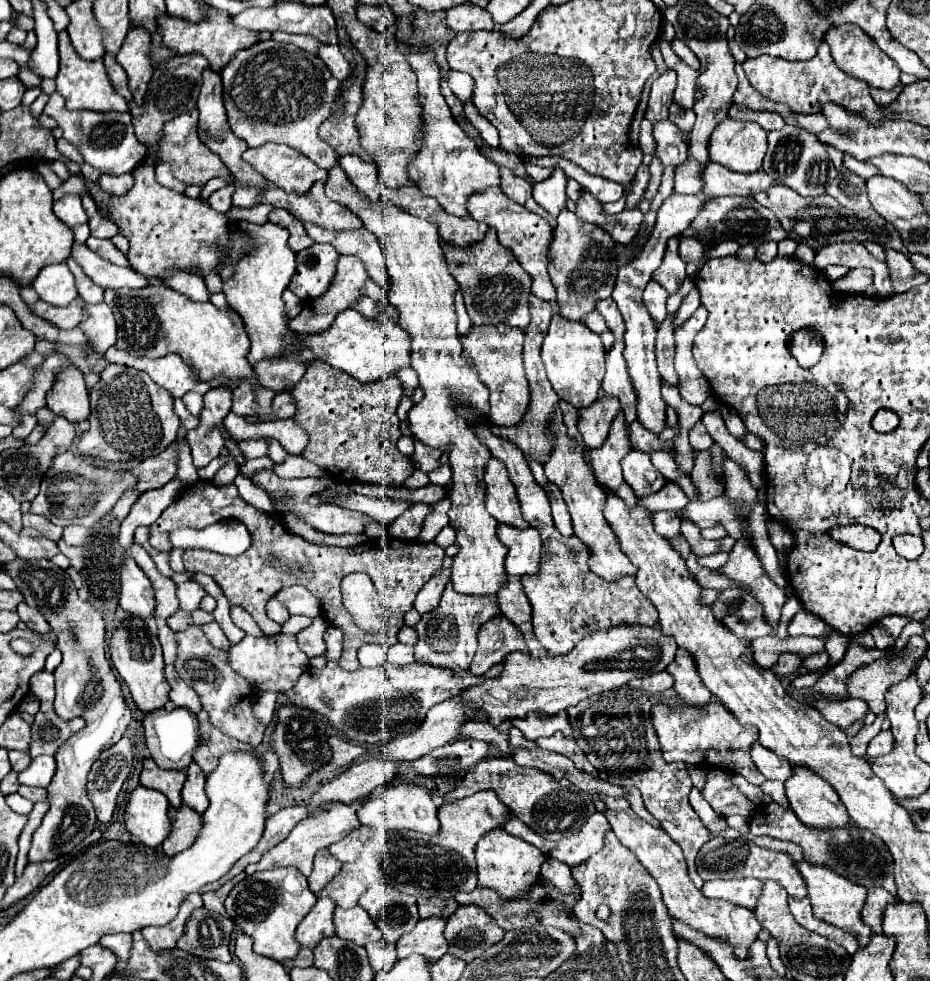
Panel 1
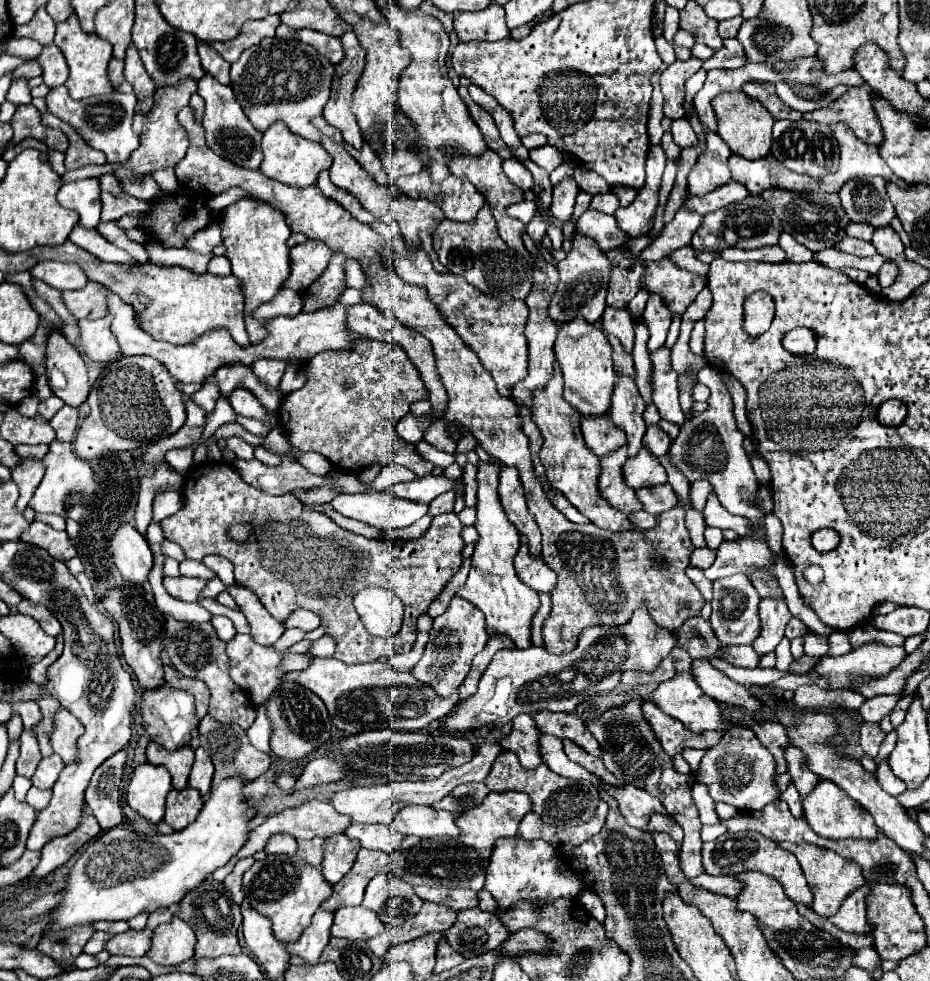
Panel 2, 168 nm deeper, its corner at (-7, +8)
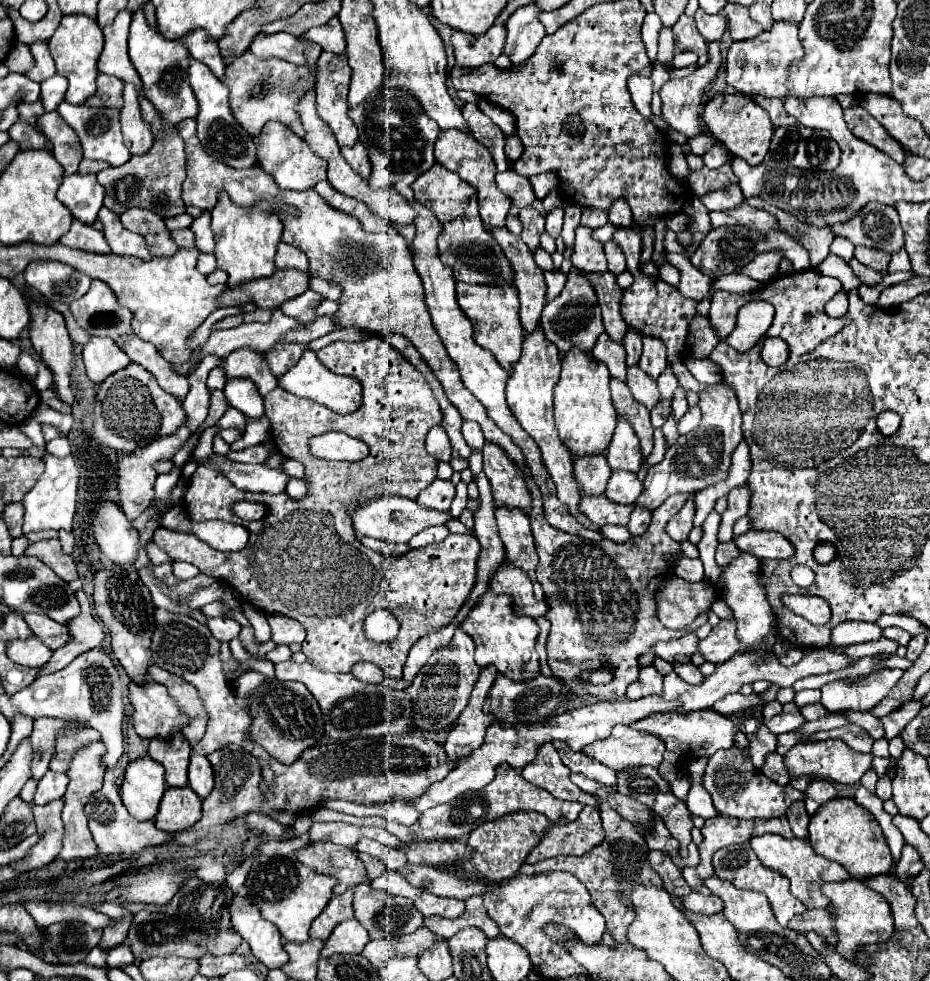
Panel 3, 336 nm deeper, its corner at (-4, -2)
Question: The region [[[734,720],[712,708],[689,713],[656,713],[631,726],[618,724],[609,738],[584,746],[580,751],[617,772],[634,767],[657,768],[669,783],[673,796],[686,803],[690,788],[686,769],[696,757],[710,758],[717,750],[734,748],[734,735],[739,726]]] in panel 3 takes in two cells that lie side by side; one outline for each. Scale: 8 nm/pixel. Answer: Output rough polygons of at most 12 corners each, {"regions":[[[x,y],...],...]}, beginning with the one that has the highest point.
{"regions":[[[709,708],[631,727],[665,744],[657,771],[686,803],[696,757],[734,748],[739,726]],[[618,724],[580,751],[619,772],[657,768],[665,744]]]}

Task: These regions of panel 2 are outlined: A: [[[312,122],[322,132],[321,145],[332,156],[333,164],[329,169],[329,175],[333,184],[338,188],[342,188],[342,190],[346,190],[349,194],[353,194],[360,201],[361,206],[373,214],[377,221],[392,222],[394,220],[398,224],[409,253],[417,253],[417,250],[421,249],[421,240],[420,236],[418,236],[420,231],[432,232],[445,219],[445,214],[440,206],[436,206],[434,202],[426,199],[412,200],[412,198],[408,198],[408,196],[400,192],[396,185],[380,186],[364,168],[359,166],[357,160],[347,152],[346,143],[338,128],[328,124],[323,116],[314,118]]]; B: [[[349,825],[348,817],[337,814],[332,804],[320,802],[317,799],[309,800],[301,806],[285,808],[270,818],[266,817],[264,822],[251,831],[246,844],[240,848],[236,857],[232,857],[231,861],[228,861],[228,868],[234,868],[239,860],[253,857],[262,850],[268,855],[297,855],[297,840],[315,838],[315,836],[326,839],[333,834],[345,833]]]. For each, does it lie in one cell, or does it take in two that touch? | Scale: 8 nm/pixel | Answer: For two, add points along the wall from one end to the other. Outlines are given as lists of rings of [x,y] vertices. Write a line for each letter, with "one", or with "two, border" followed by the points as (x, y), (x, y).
A: one
B: two, border (296, 840), (291, 835), (285, 833), (274, 833), (267, 840), (263, 850)

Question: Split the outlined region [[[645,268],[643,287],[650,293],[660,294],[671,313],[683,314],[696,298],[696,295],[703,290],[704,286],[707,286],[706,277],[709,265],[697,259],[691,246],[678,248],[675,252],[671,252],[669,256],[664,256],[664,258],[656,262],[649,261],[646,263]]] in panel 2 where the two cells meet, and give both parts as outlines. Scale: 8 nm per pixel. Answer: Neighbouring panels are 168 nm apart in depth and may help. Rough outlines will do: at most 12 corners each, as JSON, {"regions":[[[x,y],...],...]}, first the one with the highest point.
{"regions":[[[691,246],[670,257],[679,268],[707,277],[709,265],[697,259]],[[669,256],[647,262],[643,287],[683,314],[707,286]]]}

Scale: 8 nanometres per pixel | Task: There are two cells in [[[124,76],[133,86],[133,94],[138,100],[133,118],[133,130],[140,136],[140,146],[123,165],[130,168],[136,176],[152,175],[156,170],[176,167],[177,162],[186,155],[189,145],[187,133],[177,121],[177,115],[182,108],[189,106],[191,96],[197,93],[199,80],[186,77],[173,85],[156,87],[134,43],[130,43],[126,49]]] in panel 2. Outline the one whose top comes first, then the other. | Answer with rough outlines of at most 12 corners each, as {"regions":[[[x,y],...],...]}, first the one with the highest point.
{"regions":[[[134,43],[126,49],[124,76],[138,100],[135,113],[149,112],[157,87]],[[186,77],[157,87],[135,114],[140,146],[123,165],[136,176],[174,168],[189,139],[177,121],[197,93]]]}

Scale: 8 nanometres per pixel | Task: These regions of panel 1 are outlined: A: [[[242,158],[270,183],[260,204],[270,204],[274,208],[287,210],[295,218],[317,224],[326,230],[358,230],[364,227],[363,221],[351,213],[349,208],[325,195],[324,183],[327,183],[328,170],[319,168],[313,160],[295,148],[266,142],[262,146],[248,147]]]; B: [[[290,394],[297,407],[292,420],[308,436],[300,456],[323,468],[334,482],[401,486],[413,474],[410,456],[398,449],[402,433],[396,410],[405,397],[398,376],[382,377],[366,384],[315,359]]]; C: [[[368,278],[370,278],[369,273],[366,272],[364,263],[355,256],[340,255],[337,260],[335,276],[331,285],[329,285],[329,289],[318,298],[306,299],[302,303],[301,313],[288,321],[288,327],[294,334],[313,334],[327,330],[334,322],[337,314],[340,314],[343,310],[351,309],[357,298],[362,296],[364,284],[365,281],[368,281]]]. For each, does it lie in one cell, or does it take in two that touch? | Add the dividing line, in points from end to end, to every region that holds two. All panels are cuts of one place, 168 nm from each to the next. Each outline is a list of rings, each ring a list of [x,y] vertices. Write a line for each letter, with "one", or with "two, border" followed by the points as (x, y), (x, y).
A: two, border (323, 183), (317, 181), (305, 193), (299, 194), (287, 192), (274, 184), (270, 185)
B: one
C: one

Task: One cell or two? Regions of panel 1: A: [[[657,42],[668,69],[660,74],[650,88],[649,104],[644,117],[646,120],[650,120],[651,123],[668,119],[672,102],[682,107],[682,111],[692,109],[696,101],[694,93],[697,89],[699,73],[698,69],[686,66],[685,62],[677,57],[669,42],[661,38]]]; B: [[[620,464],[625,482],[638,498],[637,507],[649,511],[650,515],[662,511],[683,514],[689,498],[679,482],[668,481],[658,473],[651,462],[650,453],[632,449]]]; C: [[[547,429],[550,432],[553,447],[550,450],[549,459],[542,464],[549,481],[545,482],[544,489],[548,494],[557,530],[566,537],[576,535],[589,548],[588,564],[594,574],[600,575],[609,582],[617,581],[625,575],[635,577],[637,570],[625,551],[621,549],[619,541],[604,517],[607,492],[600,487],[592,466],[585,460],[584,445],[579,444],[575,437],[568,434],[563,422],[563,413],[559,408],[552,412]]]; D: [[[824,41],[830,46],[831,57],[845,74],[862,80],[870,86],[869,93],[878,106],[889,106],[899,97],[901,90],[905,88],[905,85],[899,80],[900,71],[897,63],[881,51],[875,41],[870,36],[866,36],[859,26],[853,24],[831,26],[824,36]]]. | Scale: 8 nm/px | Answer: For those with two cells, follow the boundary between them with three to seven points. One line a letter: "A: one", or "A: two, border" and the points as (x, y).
A: two, border (668, 69), (671, 69), (677, 77), (672, 95), (673, 101)
B: two, border (667, 480), (656, 492), (638, 498)
C: two, border (549, 482), (554, 484), (561, 494), (571, 518), (574, 534)
D: two, border (899, 83), (890, 89), (882, 87), (870, 88)

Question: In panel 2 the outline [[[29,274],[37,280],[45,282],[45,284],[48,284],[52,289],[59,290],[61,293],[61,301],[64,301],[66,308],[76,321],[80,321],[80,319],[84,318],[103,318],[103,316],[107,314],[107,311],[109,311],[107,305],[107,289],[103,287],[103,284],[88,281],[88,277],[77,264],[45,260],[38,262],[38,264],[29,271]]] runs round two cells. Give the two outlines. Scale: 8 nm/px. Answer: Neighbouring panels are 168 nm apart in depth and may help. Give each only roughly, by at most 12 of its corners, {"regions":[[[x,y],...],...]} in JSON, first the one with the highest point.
{"regions":[[[38,262],[29,274],[60,293],[88,277],[77,264]],[[88,281],[84,288],[62,291],[73,319],[103,318],[107,289]]]}

